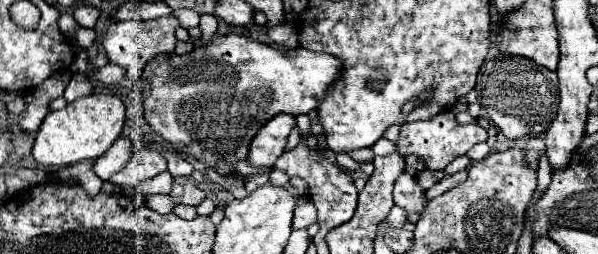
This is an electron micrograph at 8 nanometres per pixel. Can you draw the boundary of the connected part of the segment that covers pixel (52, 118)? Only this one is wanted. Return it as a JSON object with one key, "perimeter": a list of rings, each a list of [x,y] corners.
{"perimeter":[[[93,94],[67,104],[63,110],[49,112],[37,132],[33,158],[41,166],[67,168],[81,160],[97,160],[119,138],[125,124],[125,106],[117,96]]]}

